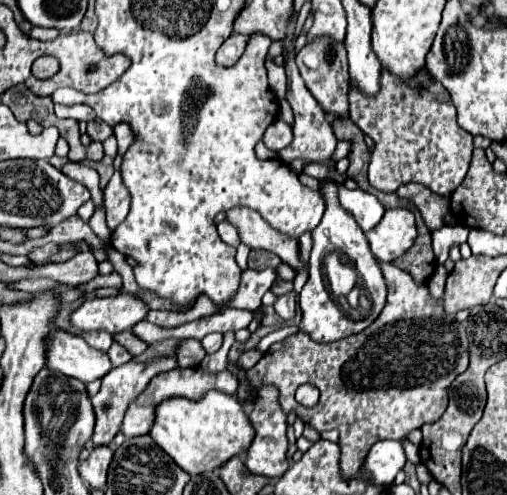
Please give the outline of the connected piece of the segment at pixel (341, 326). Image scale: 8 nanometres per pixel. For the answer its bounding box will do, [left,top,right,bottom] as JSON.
[300,179,386,343]

